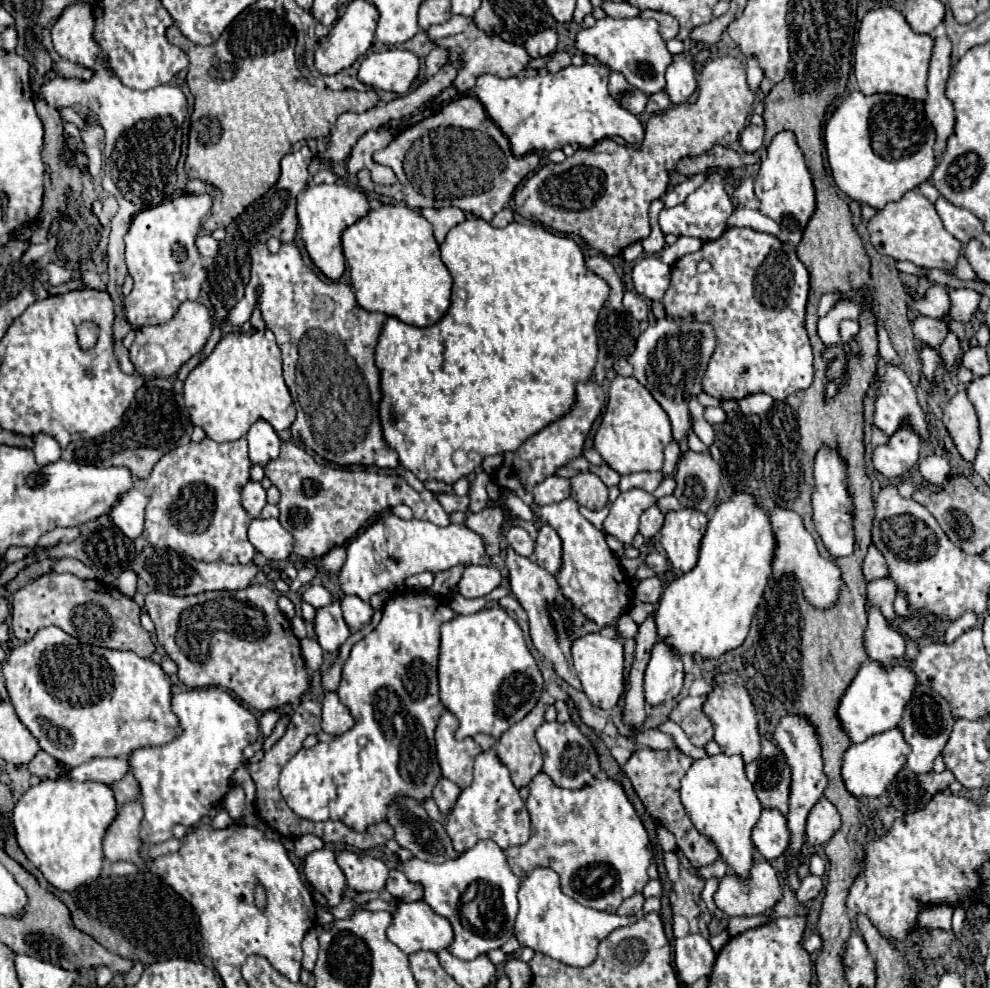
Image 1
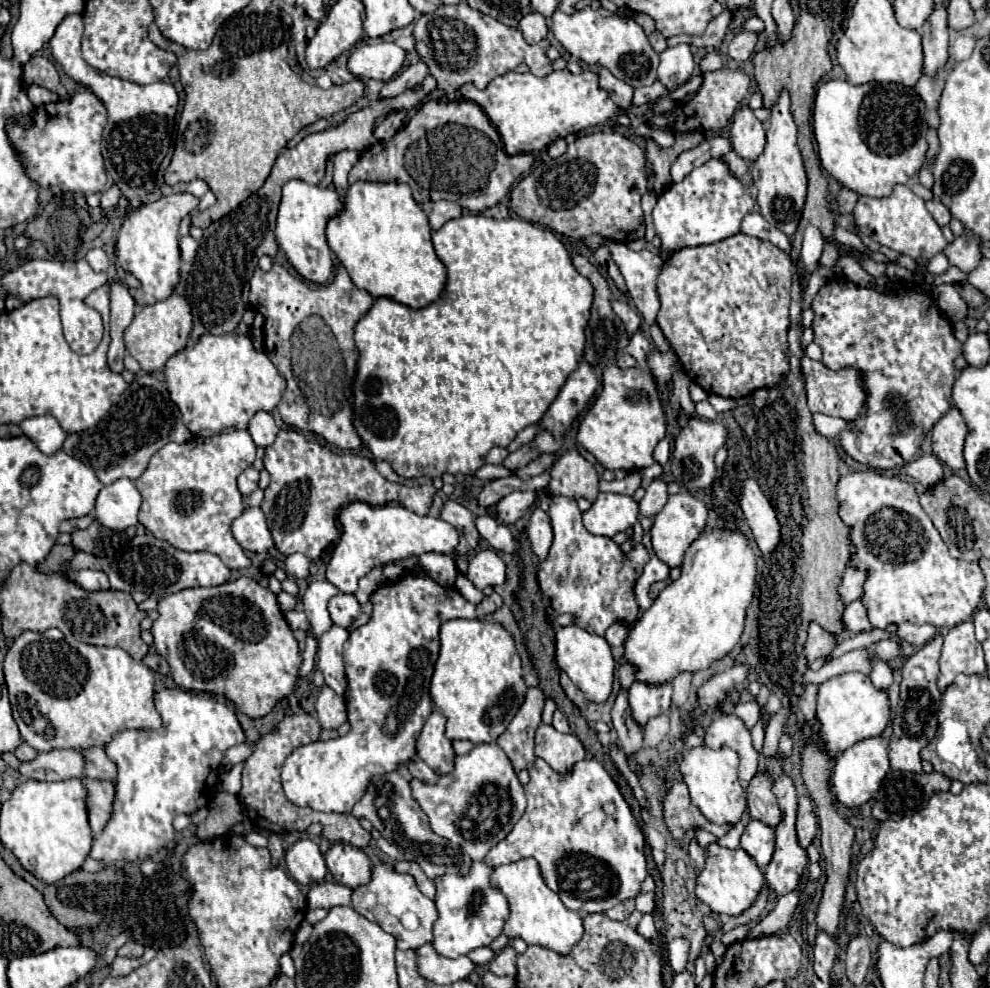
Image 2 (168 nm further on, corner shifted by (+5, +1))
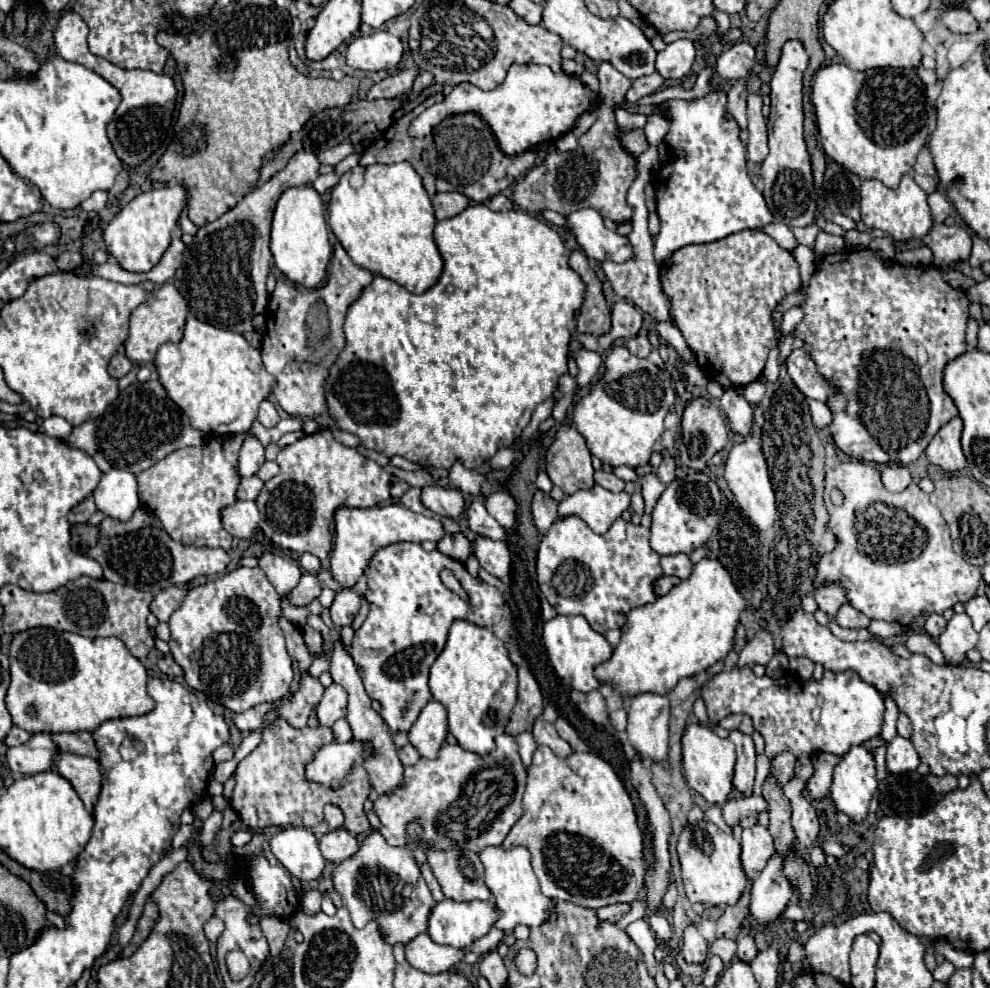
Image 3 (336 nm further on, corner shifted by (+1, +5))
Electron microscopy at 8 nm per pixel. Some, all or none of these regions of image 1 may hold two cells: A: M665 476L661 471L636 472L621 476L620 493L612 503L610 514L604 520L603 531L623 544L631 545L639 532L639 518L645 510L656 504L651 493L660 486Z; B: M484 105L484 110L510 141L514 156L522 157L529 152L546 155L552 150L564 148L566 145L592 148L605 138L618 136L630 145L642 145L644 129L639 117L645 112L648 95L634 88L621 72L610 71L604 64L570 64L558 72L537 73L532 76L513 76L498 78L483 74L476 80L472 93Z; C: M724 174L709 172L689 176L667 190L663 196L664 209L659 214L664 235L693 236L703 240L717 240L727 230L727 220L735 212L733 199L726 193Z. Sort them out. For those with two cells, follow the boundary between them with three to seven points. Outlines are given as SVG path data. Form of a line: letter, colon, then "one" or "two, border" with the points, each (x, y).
A: two, border (621, 493), (632, 487), (639, 487), (650, 493)
B: two, border (611, 71), (607, 83), (609, 94), (621, 107), (637, 117)
C: two, border (707, 173), (704, 181), (682, 203), (673, 207), (665, 207)

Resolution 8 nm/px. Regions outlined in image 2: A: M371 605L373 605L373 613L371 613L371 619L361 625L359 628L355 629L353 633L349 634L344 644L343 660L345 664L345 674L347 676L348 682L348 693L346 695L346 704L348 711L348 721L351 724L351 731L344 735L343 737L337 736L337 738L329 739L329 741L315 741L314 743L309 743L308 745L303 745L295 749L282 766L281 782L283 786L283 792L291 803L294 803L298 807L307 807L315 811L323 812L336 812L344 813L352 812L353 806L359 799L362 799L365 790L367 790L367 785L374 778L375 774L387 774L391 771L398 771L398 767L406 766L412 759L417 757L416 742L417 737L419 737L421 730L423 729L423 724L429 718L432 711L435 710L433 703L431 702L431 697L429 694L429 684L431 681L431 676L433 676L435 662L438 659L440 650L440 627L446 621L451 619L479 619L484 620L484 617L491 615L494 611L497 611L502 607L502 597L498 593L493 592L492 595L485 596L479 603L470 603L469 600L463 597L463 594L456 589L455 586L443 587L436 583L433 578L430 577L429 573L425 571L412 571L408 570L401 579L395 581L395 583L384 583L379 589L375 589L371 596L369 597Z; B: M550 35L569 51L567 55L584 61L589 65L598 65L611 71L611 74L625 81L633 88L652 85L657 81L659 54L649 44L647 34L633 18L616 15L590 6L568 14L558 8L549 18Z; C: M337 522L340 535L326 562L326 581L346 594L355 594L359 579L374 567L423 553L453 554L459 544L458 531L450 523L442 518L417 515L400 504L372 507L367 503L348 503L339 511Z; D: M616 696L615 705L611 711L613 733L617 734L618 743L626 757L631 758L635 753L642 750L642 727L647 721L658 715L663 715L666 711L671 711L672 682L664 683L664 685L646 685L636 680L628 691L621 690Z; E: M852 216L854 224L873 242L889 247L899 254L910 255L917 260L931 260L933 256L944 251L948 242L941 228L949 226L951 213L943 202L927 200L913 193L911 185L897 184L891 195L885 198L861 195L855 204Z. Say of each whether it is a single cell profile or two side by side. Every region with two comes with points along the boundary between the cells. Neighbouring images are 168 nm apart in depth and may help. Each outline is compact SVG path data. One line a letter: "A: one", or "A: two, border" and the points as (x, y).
A: one
B: one
C: one
D: two, border (628, 691), (627, 699), (630, 714), (632, 719), (641, 728)
E: two, border (926, 202), (926, 209), (941, 227)

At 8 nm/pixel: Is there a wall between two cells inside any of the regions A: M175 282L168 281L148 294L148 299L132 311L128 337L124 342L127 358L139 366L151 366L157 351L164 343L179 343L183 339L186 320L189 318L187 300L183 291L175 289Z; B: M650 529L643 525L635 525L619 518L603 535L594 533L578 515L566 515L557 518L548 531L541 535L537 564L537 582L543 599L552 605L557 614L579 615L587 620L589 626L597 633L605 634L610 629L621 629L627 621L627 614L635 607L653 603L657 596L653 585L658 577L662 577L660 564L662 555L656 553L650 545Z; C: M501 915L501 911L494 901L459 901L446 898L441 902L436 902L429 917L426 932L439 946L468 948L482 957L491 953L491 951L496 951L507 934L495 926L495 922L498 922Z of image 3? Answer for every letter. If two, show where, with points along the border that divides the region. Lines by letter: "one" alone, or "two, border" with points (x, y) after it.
A: one
B: one
C: two, border (494, 926), (478, 938), (469, 948)

